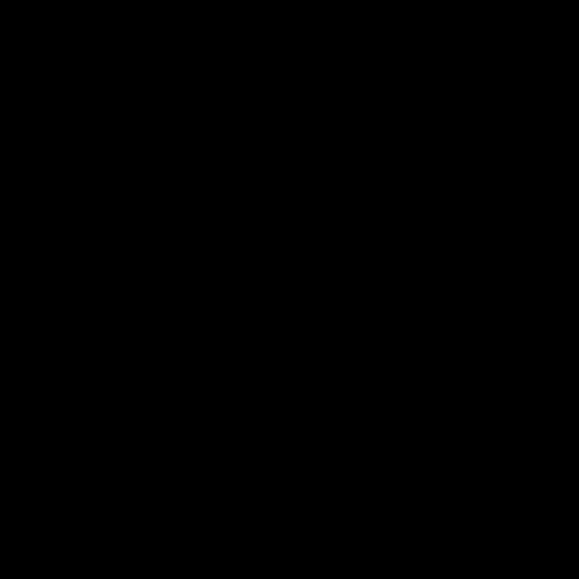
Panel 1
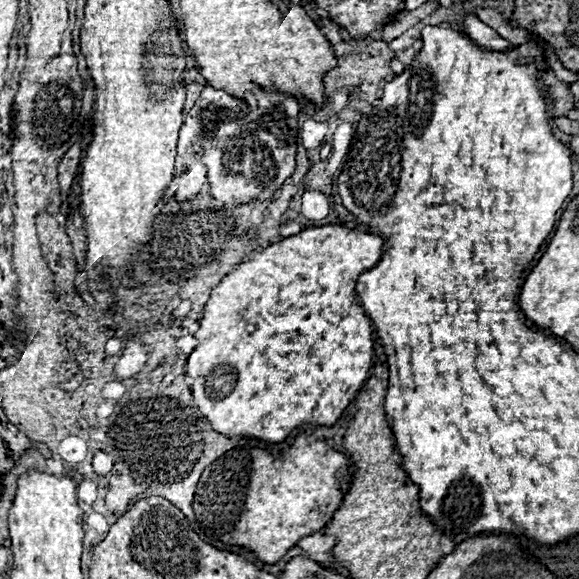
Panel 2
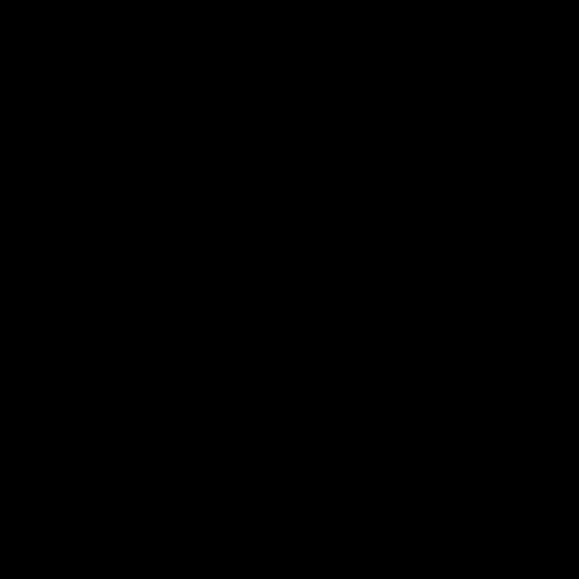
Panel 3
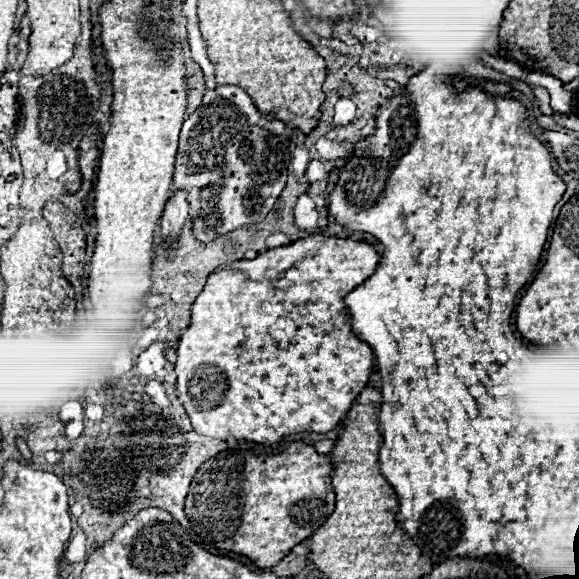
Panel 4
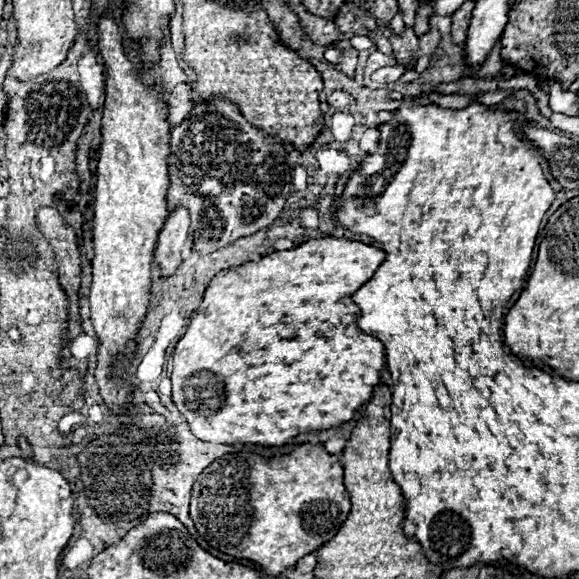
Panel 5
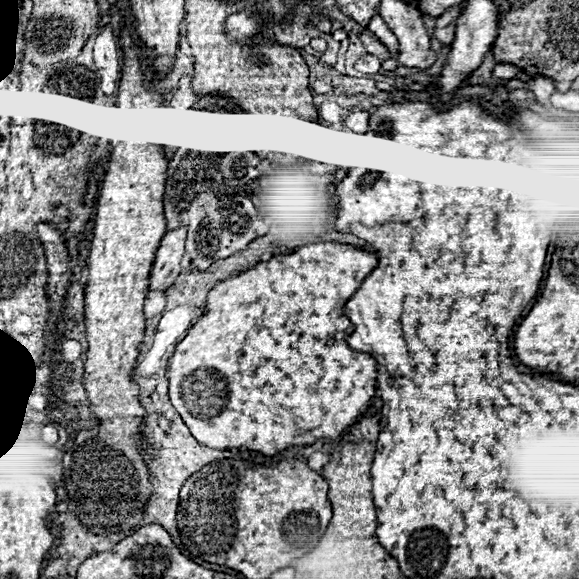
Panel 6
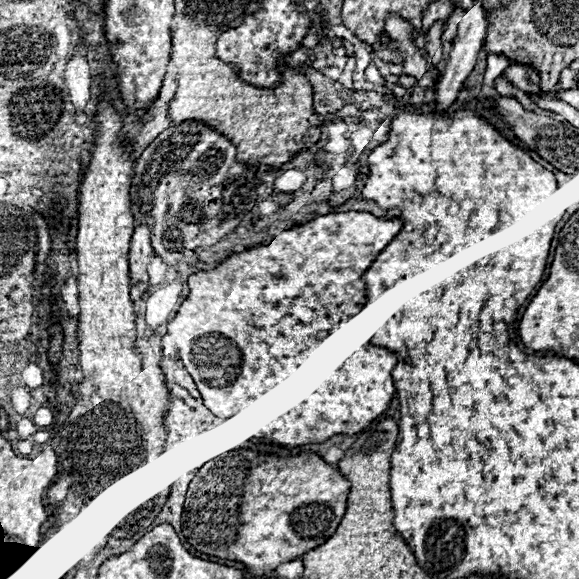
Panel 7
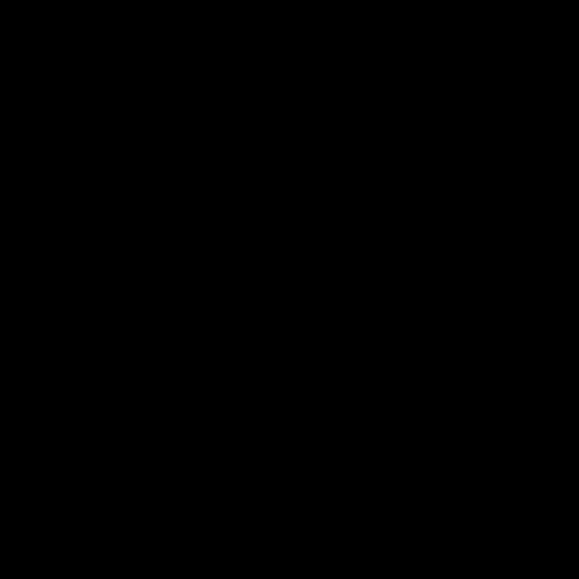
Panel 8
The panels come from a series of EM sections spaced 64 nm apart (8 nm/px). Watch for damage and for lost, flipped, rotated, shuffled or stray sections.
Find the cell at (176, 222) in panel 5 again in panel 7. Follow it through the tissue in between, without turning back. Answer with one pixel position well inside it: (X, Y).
(142, 251)

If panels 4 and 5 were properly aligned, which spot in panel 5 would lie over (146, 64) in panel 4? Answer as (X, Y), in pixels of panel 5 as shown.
(136, 67)

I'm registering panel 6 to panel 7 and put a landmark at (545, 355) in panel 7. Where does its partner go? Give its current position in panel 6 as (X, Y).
(540, 378)

